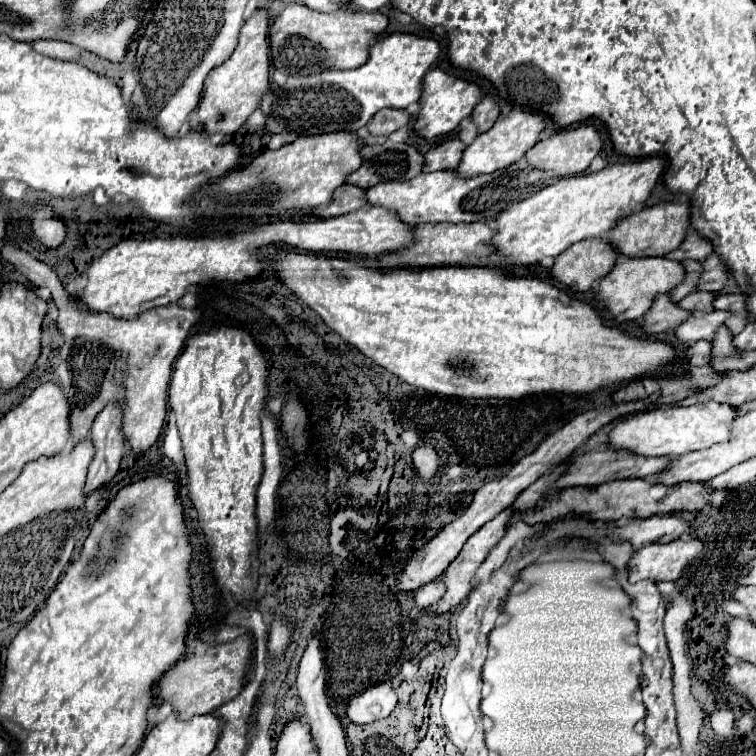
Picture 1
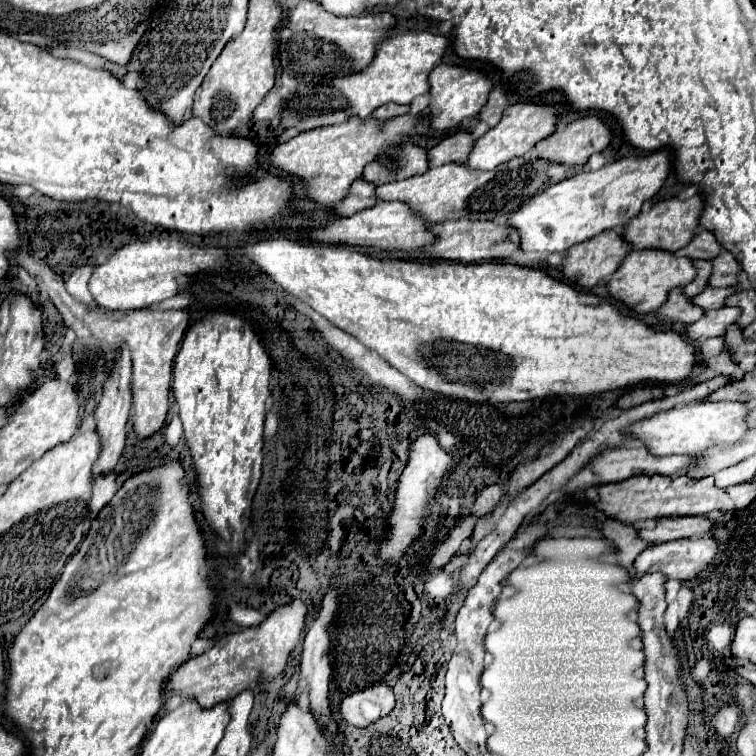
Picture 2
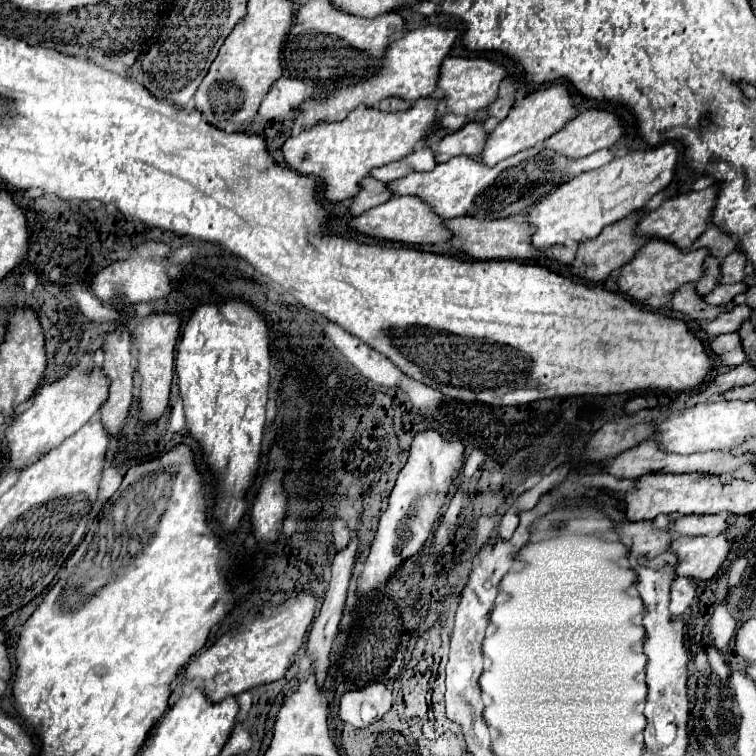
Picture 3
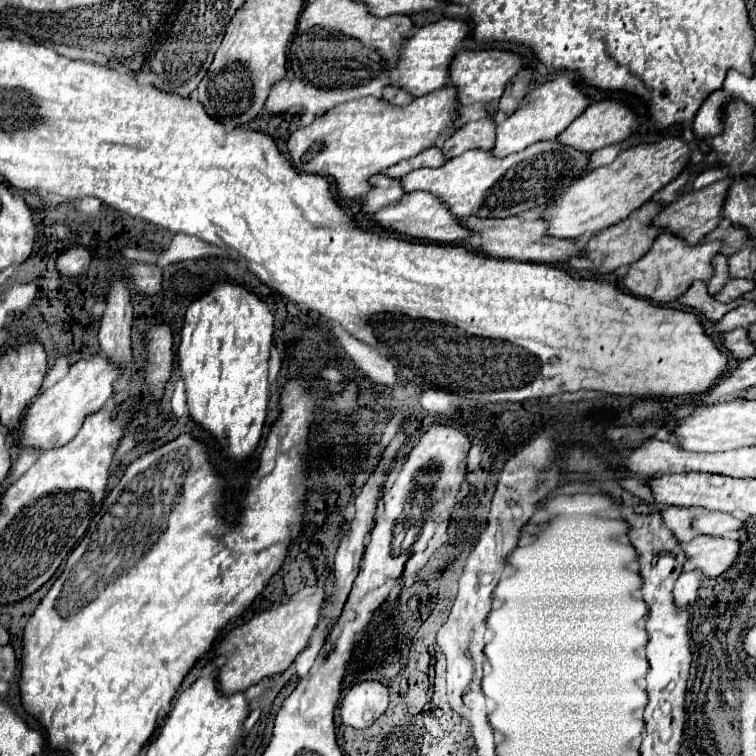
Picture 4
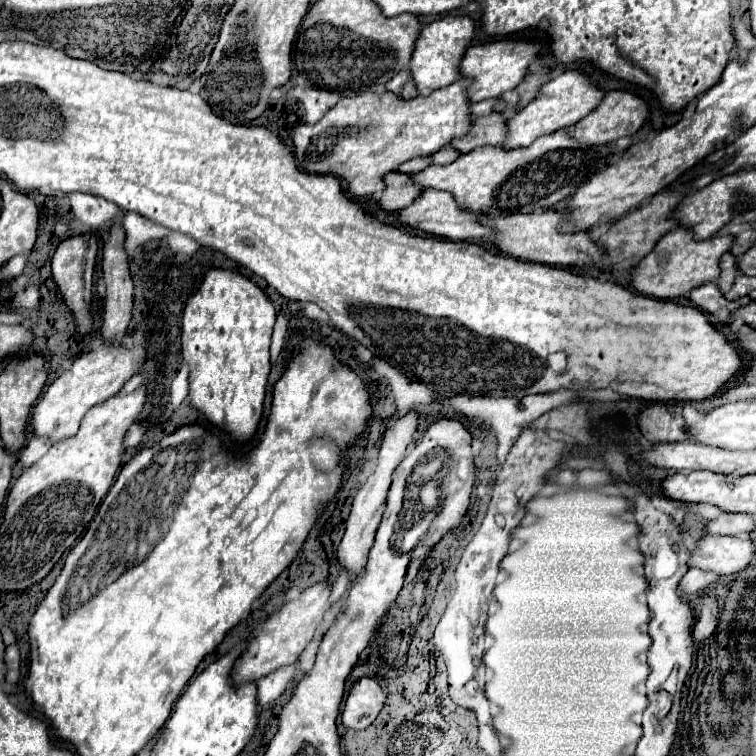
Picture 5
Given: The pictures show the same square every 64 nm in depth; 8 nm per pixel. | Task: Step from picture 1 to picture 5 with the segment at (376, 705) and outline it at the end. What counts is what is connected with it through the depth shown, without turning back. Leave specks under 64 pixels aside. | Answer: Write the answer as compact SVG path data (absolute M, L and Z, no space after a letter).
M362 678L354 684L342 710L346 728L364 730L376 720L386 702L386 692L374 678Z

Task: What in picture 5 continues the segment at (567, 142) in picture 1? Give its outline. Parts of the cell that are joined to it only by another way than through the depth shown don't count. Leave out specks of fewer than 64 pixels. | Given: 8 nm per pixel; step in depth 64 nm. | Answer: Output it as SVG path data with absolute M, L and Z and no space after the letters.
M612 90L612 92L604 94L600 106L596 106L594 112L590 112L588 116L584 116L582 120L578 120L574 124L574 128L570 130L570 136L576 140L582 140L582 144L588 144L588 146L608 144L608 142L614 142L618 138L636 134L636 130L642 126L646 116L648 116L648 104L642 98L638 98L630 92Z

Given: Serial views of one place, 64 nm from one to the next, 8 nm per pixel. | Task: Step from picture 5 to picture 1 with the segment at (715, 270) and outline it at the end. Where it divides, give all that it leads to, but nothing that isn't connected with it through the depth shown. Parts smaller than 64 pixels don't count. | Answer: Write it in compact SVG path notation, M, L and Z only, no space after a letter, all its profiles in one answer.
M616 258L614 268L598 282L594 298L602 304L602 310L606 310L606 318L612 320L612 324L624 324L630 320L638 320L648 312L652 306L656 294L666 294L674 286L678 286L684 280L684 268L680 262L668 260L668 258Z

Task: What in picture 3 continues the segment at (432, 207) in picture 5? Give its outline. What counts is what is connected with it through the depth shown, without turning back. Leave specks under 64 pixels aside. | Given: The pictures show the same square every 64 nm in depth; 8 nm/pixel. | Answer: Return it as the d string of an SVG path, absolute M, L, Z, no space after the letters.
M394 196L386 204L380 204L376 208L370 208L368 212L352 218L348 222L348 230L356 234L364 234L368 238L378 238L386 242L400 242L408 246L436 246L446 240L450 240L448 230L444 228L444 220L436 216L430 206L414 196Z

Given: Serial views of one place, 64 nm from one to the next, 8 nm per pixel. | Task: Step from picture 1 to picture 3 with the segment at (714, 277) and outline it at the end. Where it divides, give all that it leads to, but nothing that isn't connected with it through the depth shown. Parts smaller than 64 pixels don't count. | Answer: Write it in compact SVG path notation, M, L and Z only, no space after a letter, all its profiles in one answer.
M734 250L732 254L728 254L724 260L720 260L720 280L718 280L718 284L742 282L744 266L746 266L746 260L740 252Z

